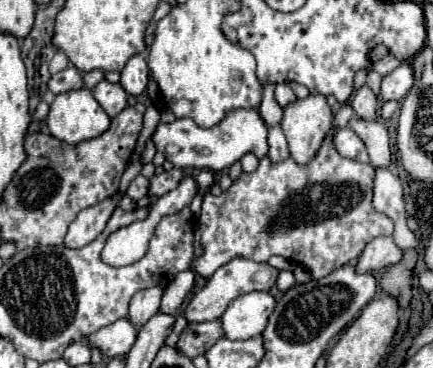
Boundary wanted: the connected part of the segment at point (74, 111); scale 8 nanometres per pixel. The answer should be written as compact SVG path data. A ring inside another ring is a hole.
M79 89L55 97L47 115L47 125L53 137L77 145L105 133L111 119L97 99L93 99L91 89Z

